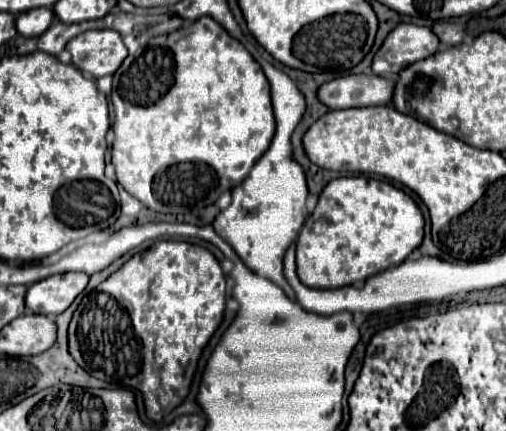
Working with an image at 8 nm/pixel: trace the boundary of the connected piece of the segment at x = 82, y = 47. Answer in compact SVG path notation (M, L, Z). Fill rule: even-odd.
M87 30L75 36L67 50L71 54L71 64L91 78L101 78L113 74L127 56L127 48L121 34L115 30Z

